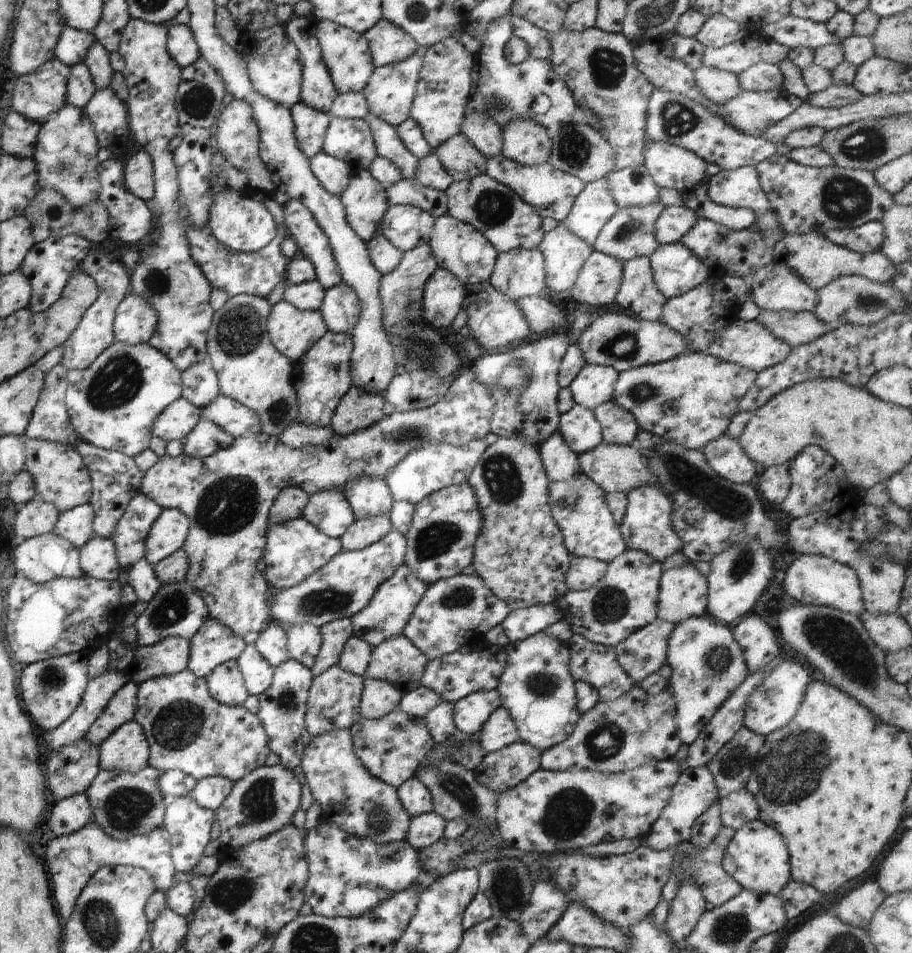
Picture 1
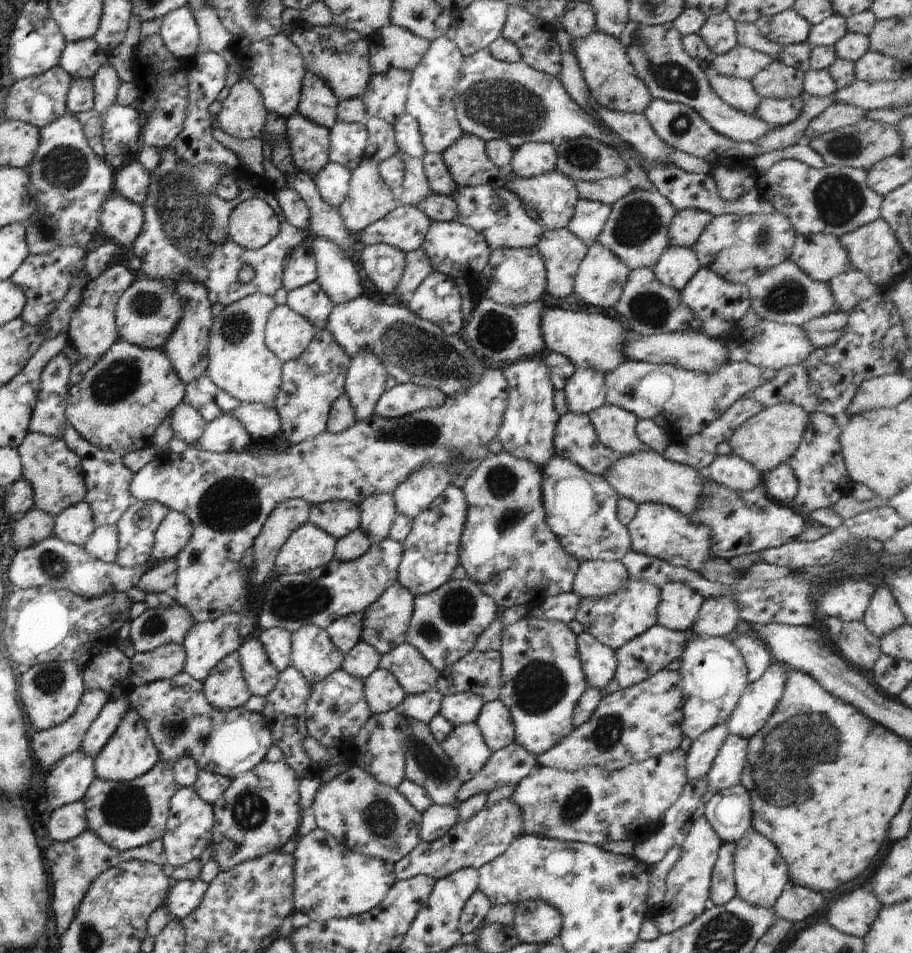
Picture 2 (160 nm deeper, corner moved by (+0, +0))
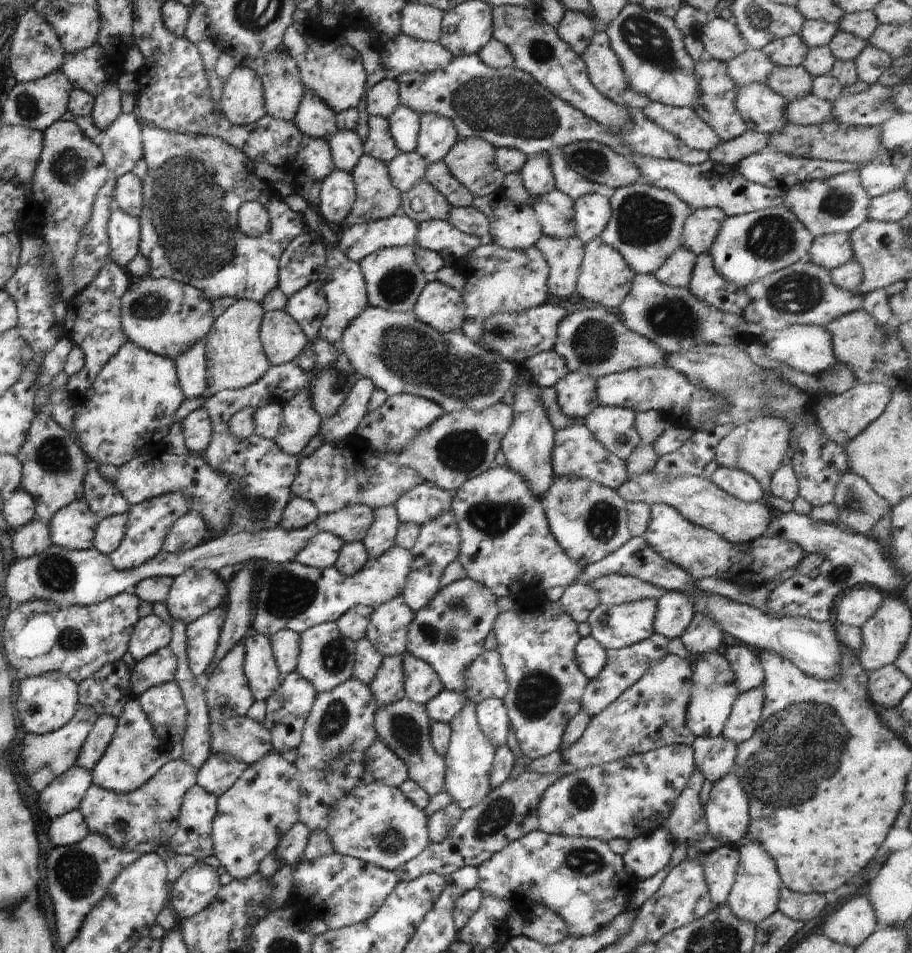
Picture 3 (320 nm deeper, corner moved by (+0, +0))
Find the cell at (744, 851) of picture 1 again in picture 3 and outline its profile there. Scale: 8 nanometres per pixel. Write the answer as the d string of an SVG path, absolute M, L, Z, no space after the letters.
M746 840L739 849L739 863L736 880L729 892L726 904L736 918L757 925L778 911L779 892L783 887L775 862L762 845Z

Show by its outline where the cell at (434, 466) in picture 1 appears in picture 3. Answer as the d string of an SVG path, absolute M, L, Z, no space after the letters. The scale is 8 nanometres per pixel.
M423 482L405 492L394 505L401 523L422 526L451 510L452 495L431 482Z

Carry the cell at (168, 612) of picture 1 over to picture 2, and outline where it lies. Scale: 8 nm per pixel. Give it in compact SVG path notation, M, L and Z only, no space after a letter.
M182 605L147 609L132 619L129 642L136 653L145 653L162 645L182 645L188 629L194 624L188 609Z

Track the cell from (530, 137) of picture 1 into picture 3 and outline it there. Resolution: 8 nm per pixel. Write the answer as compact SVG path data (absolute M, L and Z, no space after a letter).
M545 153L527 158L519 174L532 204L555 189L555 178Z

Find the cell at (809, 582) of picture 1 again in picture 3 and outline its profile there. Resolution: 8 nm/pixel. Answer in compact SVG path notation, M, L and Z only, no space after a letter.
M858 586L848 589L836 602L834 621L862 628L877 613L884 600L879 588Z

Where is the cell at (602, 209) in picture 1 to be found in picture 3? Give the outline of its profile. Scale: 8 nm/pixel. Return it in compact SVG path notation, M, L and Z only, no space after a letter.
M598 193L585 194L574 201L575 231L584 243L598 238L606 228L611 213L608 197Z

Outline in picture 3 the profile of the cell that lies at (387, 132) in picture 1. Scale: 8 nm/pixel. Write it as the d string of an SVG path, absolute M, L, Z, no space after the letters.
M425 179L418 181L408 192L401 193L401 213L418 224L430 219L447 221L450 209L446 197Z

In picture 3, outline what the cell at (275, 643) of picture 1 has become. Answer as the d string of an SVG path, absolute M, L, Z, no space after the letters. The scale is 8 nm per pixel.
M282 629L269 636L276 664L282 674L296 671L300 654L300 633Z

